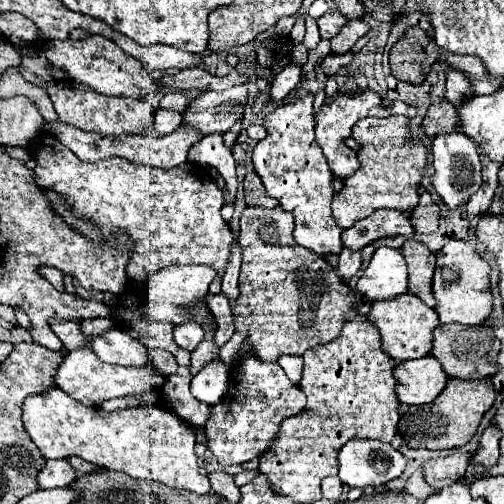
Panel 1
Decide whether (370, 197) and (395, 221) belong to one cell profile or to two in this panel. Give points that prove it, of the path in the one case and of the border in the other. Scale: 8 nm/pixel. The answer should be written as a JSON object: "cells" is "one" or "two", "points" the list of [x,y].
{"cells":"two","points":[[343,229],[350,228],[358,220],[363,220],[376,210],[382,208],[409,213]]}

